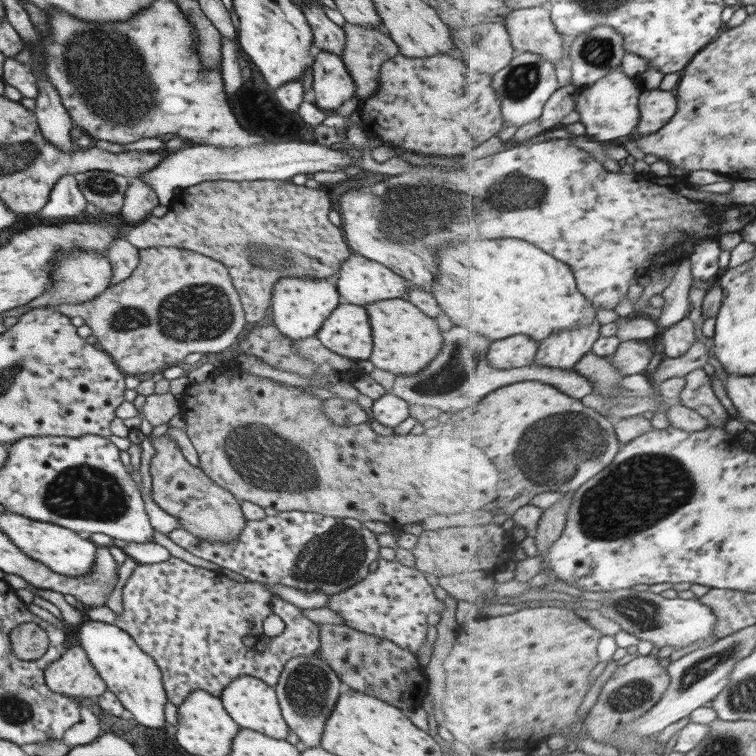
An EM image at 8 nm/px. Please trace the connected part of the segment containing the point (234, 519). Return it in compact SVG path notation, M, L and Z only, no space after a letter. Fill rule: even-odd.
M167 435L151 438L150 444L155 450L149 462L153 502L163 512L174 516L178 520L178 527L194 537L210 543L226 543L236 539L247 521L239 501L228 490L209 480L199 468L187 463L175 441Z

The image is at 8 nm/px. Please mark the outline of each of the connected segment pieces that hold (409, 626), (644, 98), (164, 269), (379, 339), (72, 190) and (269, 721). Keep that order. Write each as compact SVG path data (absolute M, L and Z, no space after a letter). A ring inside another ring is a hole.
M379 556L376 561L377 568L373 573L367 573L363 580L341 592L329 594L329 602L325 608L337 612L337 616L341 617L349 628L386 638L395 645L415 653L425 641L427 614L441 614L444 610L443 600L438 597L436 589L425 581L424 574L414 567L409 568L394 560L383 559L387 566L381 568ZM393 578L397 582L393 582Z
M647 90L645 94L641 94L641 126L637 126L638 132L645 134L653 134L659 128L663 128L665 124L669 124L669 120L675 116L677 112L677 98L673 92L665 92L665 90Z
M155 246L138 249L137 266L125 280L81 304L58 304L53 308L69 318L82 318L97 339L95 346L111 357L119 370L138 375L162 372L191 353L219 353L231 346L246 322L238 295L228 270L218 260L183 248Z
M400 297L370 302L363 305L370 326L372 350L368 362L374 368L387 370L396 376L413 376L421 372L443 346L441 327L430 316Z
M64 174L52 186L47 202L36 213L45 220L79 220L86 200L78 189L74 175Z
M241 675L228 682L227 686L221 689L218 697L227 714L241 729L254 730L276 739L284 739L287 736L289 728L281 716L274 688L261 682L261 679L249 675Z

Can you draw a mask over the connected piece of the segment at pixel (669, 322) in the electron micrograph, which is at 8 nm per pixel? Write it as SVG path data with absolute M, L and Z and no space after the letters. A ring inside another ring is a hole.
M687 258L680 263L677 274L663 292L665 305L661 315L656 319L659 336L674 324L687 318L691 310L689 290L693 286L692 259Z

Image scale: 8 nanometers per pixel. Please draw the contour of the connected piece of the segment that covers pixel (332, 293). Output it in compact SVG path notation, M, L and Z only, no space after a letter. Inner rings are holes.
M286 276L277 280L271 289L270 304L271 304L271 320L272 323L279 329L279 334L297 341L309 337L315 337L321 323L329 316L333 308L341 301L339 293L335 285L330 284L325 279L316 279L311 277L292 277Z

